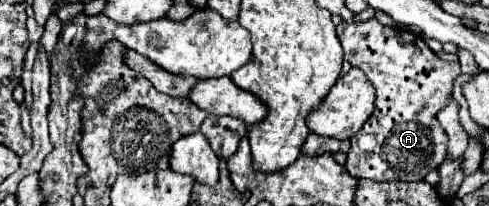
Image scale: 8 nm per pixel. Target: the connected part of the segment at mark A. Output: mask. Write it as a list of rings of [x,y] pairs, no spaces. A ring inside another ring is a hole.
[[[377,18],[365,20],[365,22],[341,22],[337,26],[337,36],[343,46],[343,58],[365,72],[369,82],[375,86],[375,110],[371,118],[365,122],[365,126],[351,138],[351,150],[347,154],[345,168],[355,178],[371,178],[377,182],[387,180],[423,180],[427,172],[439,168],[447,156],[447,136],[441,124],[437,122],[437,112],[447,106],[451,100],[451,90],[455,78],[461,74],[459,62],[447,62],[441,60],[421,36],[401,30],[401,28],[389,28],[383,26]]]

